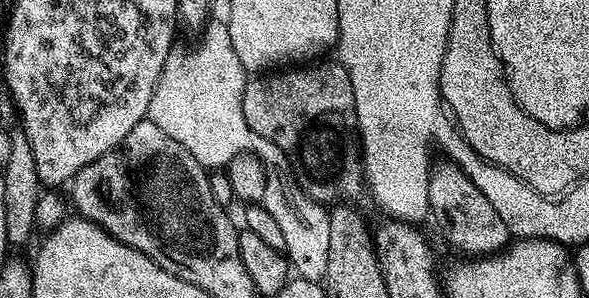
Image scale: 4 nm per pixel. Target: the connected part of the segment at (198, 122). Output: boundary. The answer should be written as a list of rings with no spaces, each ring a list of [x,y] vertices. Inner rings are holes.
[[[211,18],[201,28],[202,36],[195,41],[194,47],[181,47],[175,45],[170,48],[168,57],[164,61],[164,69],[158,78],[156,89],[152,93],[150,102],[149,122],[155,123],[172,141],[184,145],[192,157],[201,167],[207,169],[222,169],[243,153],[257,155],[262,166],[266,169],[266,193],[268,196],[268,209],[272,213],[276,225],[280,225],[280,233],[284,233],[284,251],[290,260],[290,266],[303,279],[322,281],[326,278],[328,269],[328,221],[330,212],[313,195],[302,190],[301,186],[290,184],[292,168],[290,159],[272,141],[260,137],[244,121],[244,109],[242,108],[242,94],[246,88],[248,72],[244,65],[240,65],[240,57],[236,57],[236,49],[232,49],[232,37],[230,36],[230,24]]]

